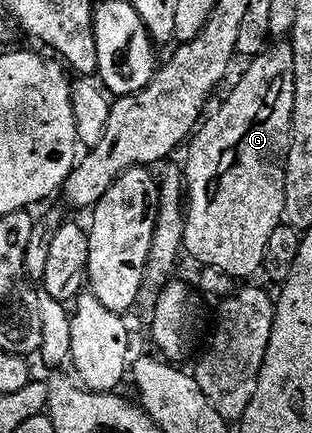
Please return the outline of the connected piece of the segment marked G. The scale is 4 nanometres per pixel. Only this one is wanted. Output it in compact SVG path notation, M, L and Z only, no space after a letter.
M274 43L267 48L266 52L249 62L246 74L234 85L234 90L226 97L226 102L205 118L204 124L193 134L189 142L190 154L186 157L184 164L184 197L186 207L186 230L182 240L185 252L191 253L202 267L216 267L236 279L250 277L261 270L264 263L264 255L268 251L268 239L272 239L272 231L283 224L284 221L284 199L286 198L286 160L290 150L290 136L292 135L292 111L296 99L296 83L294 82L294 52L289 43Z

